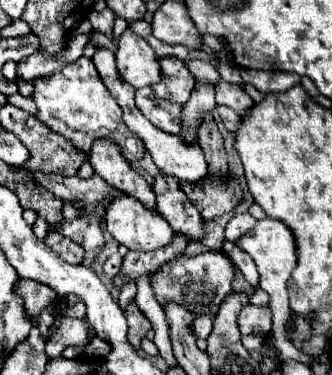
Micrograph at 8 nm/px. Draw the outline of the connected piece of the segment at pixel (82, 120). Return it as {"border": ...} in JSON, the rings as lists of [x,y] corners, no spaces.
{"border":[[[80,57],[60,69],[56,69],[50,75],[40,75],[34,79],[34,93],[30,99],[36,103],[36,119],[48,125],[54,133],[60,133],[64,139],[72,141],[72,145],[82,151],[90,153],[90,147],[96,139],[108,139],[116,143],[124,155],[126,161],[140,161],[146,153],[144,143],[136,133],[132,133],[124,121],[122,121],[122,109],[116,103],[116,99],[104,89],[104,83],[100,81],[100,75],[96,73],[96,67],[92,65],[92,59]]]}

